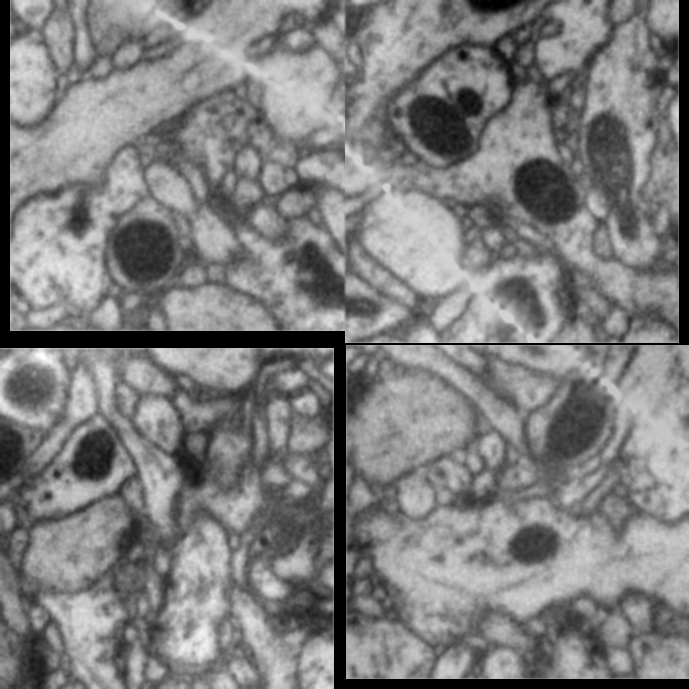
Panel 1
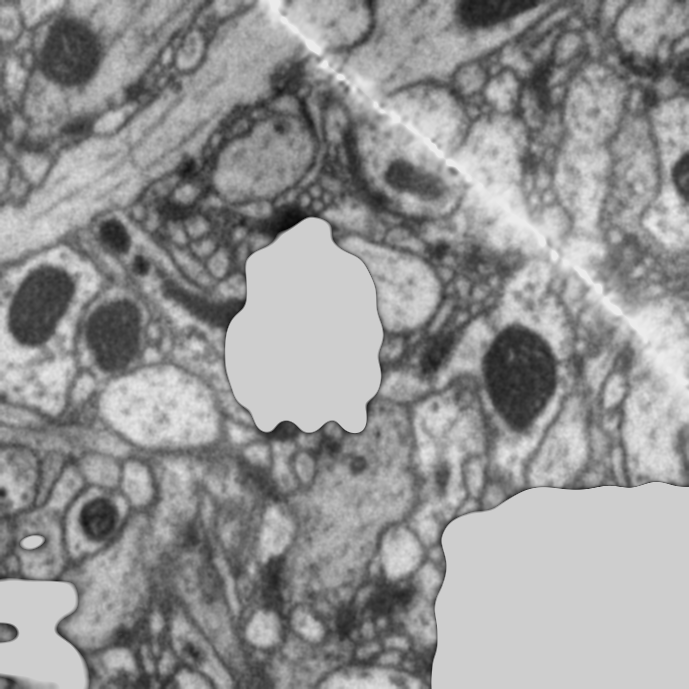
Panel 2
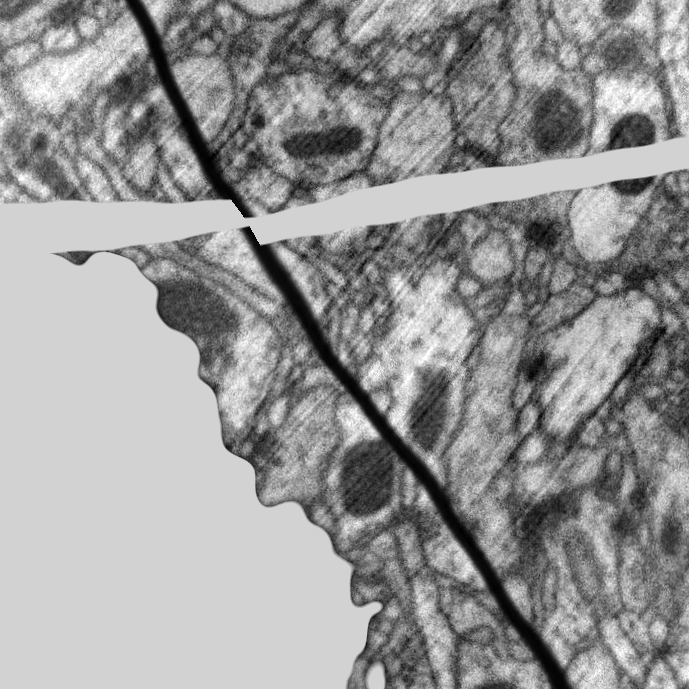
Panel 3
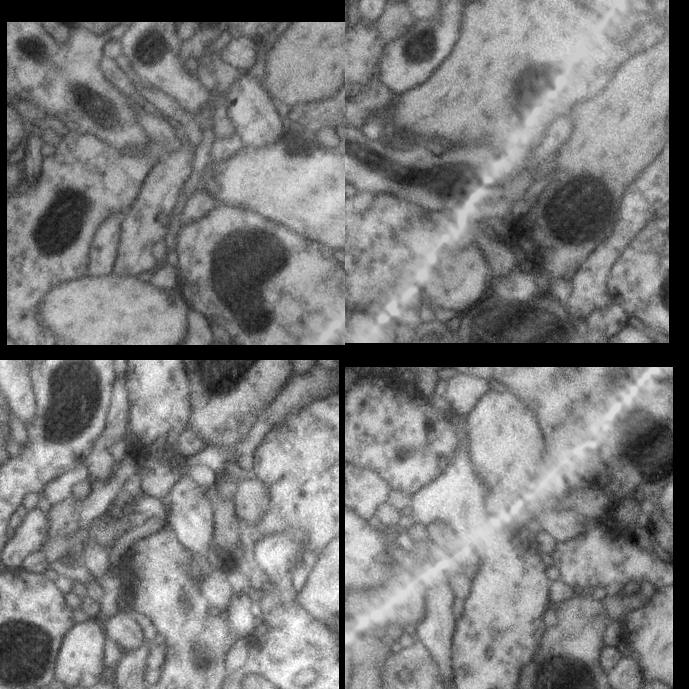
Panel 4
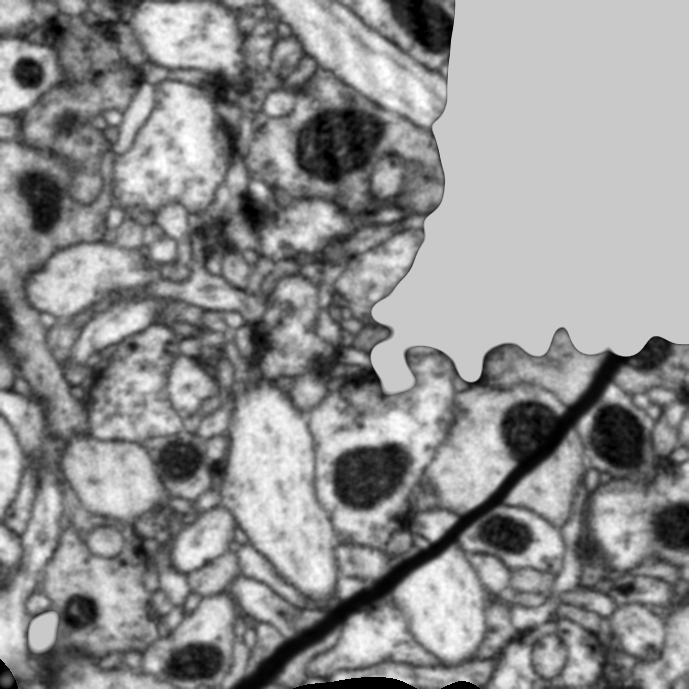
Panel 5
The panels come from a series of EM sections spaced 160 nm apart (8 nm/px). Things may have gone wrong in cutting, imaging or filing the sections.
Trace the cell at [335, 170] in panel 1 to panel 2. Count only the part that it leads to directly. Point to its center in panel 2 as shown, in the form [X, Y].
[348, 214]

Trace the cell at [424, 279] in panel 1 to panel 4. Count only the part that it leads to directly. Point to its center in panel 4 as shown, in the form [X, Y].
[337, 199]

